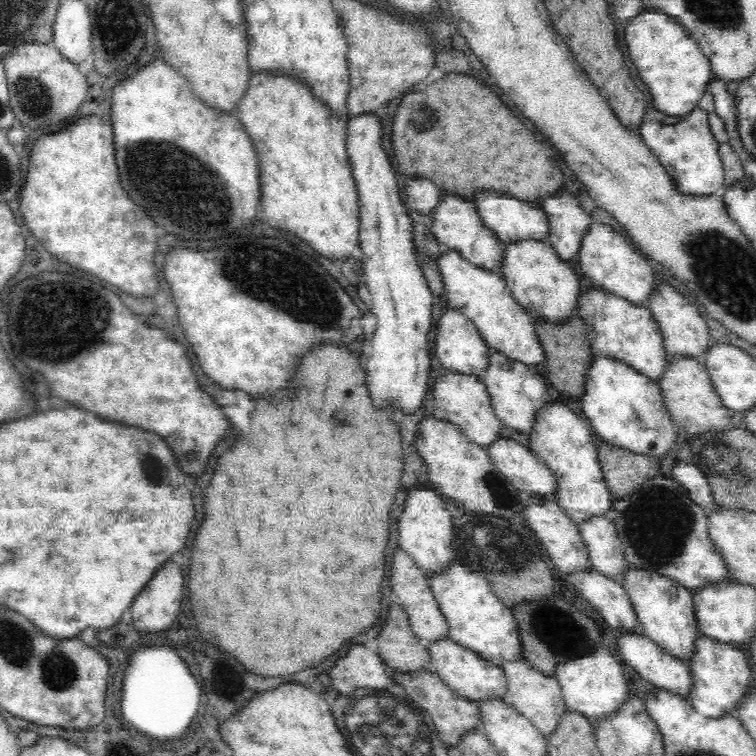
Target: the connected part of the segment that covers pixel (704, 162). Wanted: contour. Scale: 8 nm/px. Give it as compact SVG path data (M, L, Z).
M696 107L687 119L679 120L676 124L665 125L642 119L637 129L652 154L675 179L679 191L687 195L721 194L725 172L719 155L719 142L710 130L708 116L702 108Z

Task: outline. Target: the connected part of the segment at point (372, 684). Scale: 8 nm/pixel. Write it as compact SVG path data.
M352 644L346 650L344 662L336 664L328 676L334 690L348 694L354 688L393 690L391 672L374 652L362 644Z

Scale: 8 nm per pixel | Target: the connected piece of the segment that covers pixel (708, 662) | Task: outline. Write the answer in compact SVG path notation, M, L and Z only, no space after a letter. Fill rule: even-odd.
M698 633L693 640L689 661L690 690L686 699L704 716L718 718L722 713L734 713L736 701L752 684L748 659L732 643L725 643L708 638Z

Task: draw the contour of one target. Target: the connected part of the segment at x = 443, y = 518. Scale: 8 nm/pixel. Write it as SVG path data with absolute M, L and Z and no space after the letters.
M412 485L407 490L404 511L398 516L398 544L428 576L454 560L452 554L452 522L443 497L432 488Z

